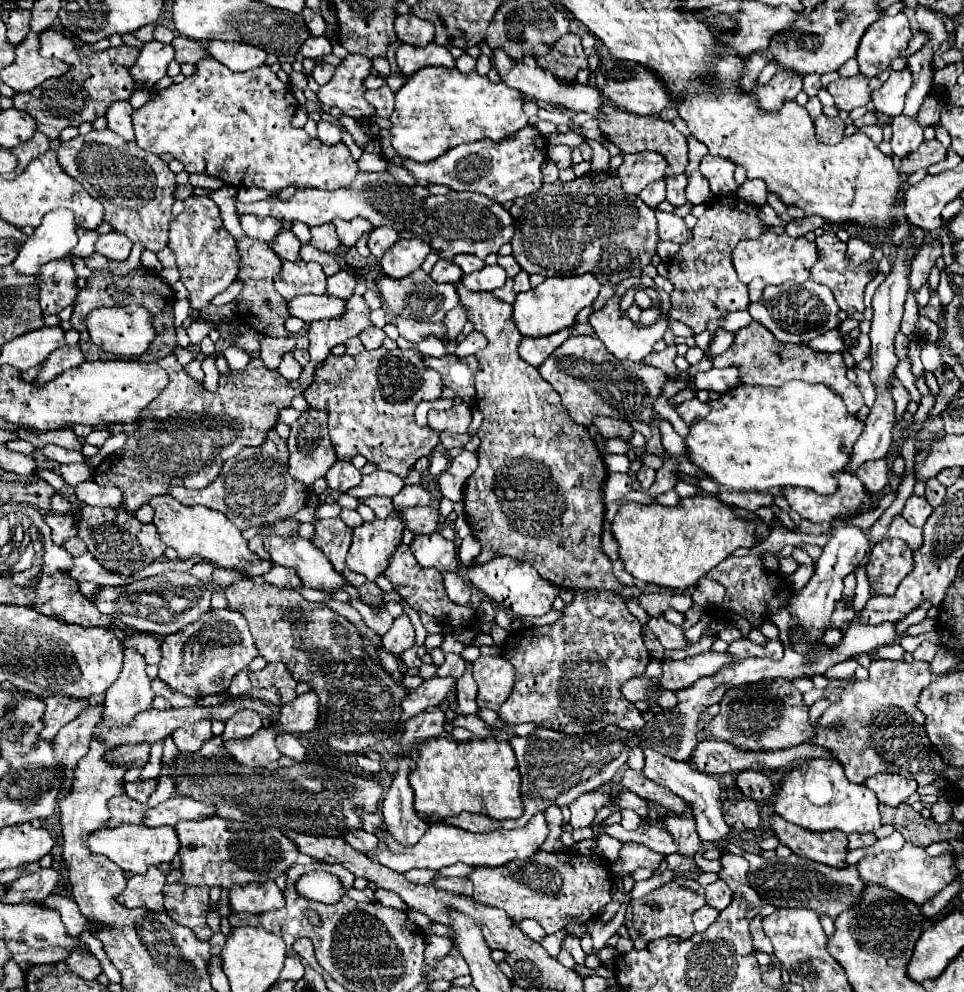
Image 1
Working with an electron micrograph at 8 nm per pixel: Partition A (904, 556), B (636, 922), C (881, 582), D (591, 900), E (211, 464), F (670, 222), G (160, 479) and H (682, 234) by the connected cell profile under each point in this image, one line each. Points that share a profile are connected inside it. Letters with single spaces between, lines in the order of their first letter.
A C
B
D
E G
F H

